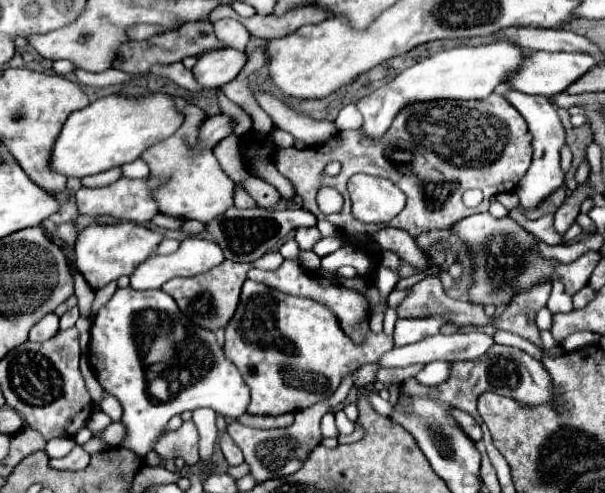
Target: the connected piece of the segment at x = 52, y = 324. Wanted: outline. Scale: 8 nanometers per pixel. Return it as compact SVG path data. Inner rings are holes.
M48 313L42 321L38 321L30 329L30 341L46 341L52 335L56 335L56 331L58 331L58 315Z

